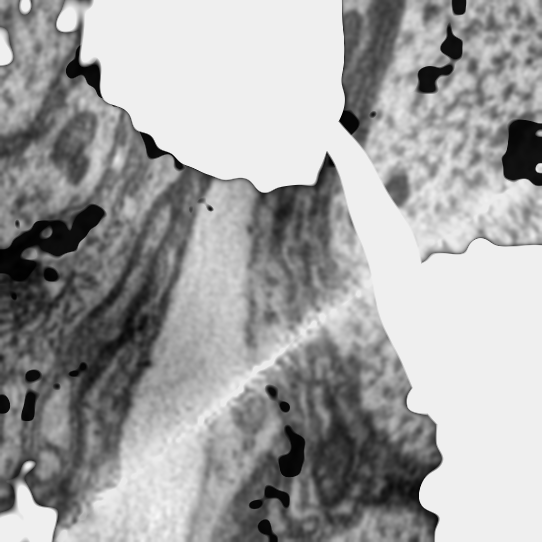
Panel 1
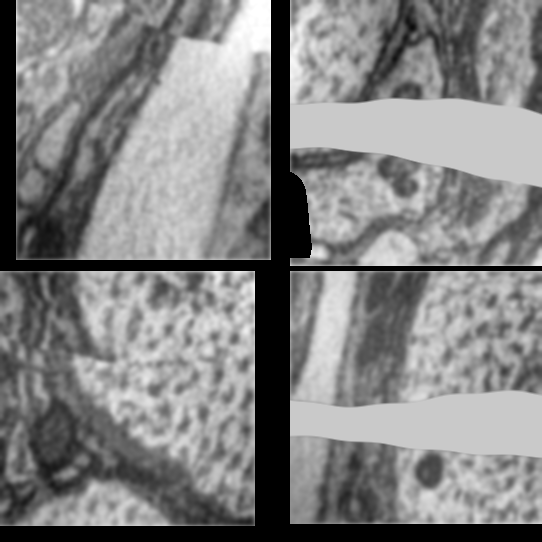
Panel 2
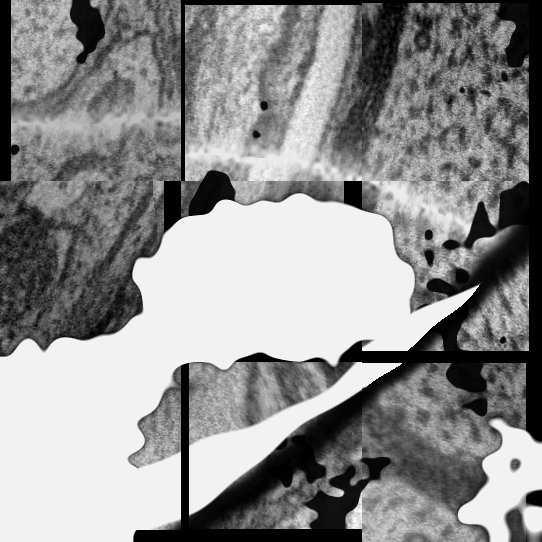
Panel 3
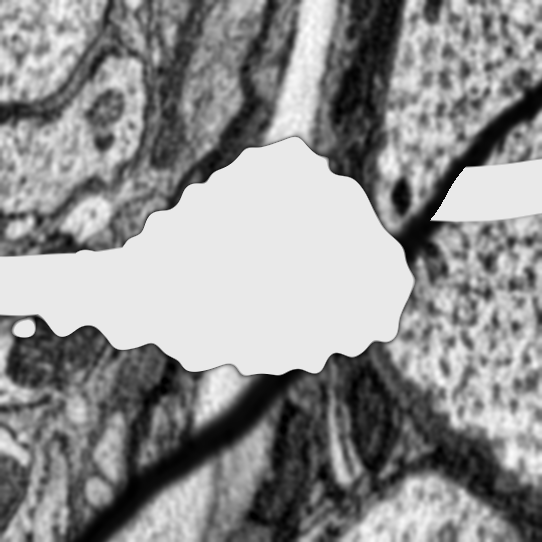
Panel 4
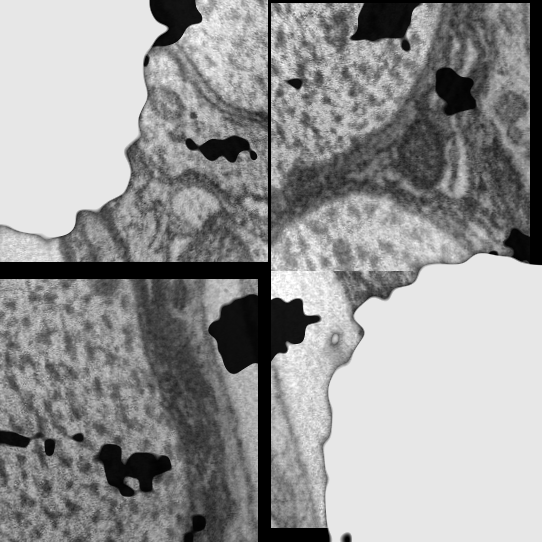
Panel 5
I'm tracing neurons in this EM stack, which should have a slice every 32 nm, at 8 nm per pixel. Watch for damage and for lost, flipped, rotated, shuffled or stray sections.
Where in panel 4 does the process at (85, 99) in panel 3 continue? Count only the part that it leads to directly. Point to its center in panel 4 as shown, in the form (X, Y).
(106, 126)

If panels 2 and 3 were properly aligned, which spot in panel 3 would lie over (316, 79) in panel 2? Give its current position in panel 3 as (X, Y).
(16, 74)

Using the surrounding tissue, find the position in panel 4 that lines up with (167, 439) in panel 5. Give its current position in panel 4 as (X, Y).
(388, 163)

